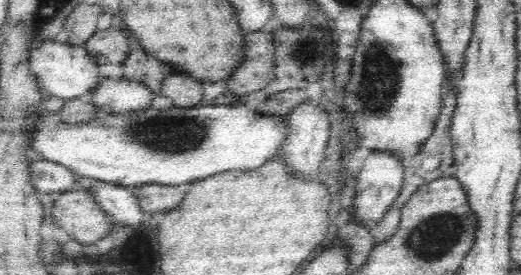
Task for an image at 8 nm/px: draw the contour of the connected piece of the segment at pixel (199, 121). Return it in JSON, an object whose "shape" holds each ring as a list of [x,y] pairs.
{"shape":[[[209,105],[191,108],[171,107],[157,110],[149,107],[141,113],[131,115],[98,114],[95,119],[85,123],[58,124],[45,119],[37,113],[32,130],[32,149],[37,151],[43,161],[32,161],[30,171],[35,191],[54,196],[77,188],[77,178],[96,179],[125,187],[139,185],[179,186],[197,179],[227,171],[252,171],[266,165],[278,155],[286,141],[287,124],[284,118],[263,115],[249,109],[246,105]]]}

